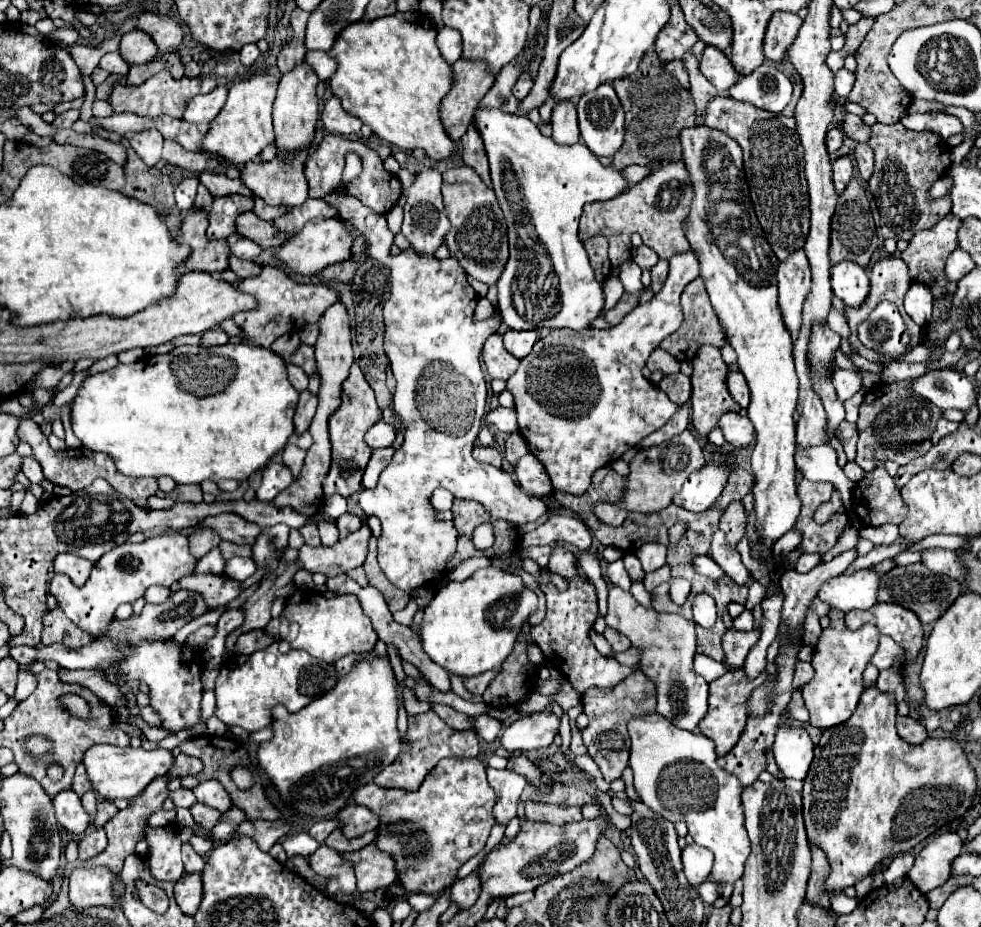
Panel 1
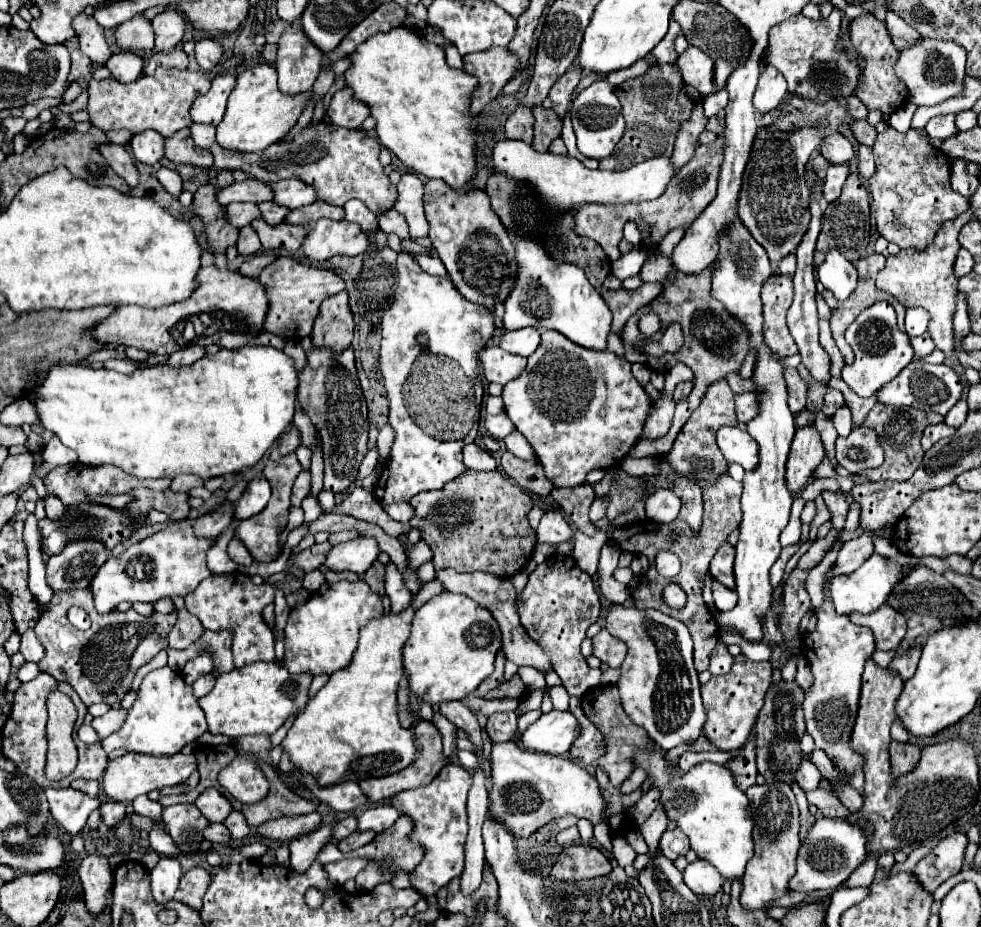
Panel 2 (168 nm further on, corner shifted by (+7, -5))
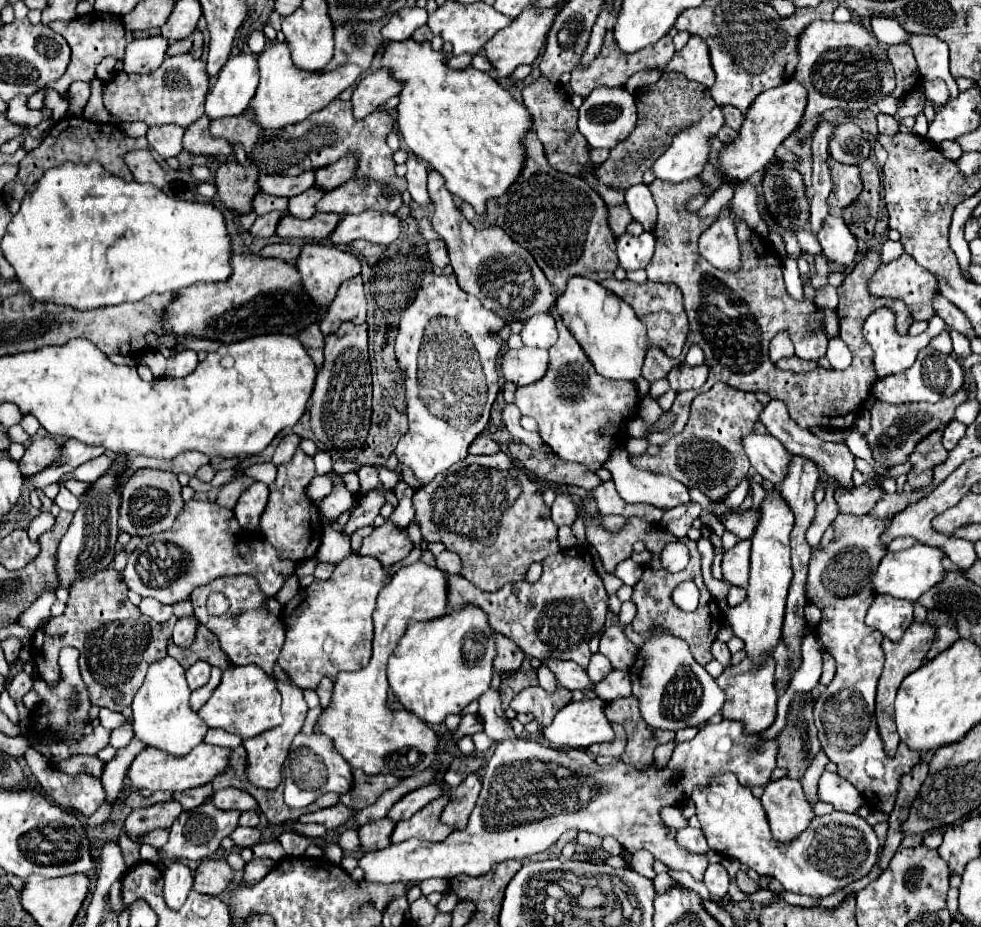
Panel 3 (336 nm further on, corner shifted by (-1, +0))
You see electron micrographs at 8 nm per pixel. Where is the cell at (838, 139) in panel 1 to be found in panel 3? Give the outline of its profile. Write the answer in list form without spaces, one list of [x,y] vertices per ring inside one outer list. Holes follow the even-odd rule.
[[[844,123],[834,127],[828,151],[830,151],[830,157],[840,163],[858,165],[870,155],[872,145],[858,125]]]

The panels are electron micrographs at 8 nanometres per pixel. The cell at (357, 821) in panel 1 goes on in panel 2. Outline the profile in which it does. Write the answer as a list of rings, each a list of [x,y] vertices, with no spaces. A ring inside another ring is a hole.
[[[378,804],[374,808],[366,808],[358,814],[358,830],[374,830],[384,832],[400,818],[400,812],[394,806]]]

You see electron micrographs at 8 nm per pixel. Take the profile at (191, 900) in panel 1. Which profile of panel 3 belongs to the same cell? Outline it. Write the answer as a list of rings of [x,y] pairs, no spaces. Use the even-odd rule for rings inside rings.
[[[206,859],[194,873],[194,889],[204,895],[222,895],[234,879],[234,869],[226,859]]]

